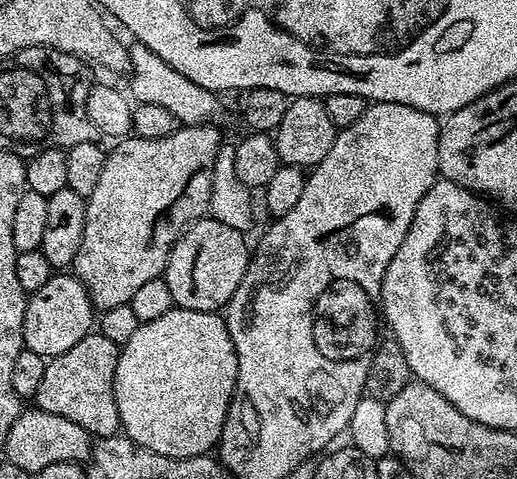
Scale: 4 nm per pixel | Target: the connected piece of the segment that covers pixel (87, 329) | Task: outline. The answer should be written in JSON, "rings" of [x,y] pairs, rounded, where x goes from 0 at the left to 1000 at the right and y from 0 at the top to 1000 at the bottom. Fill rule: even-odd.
{"rings":[[[104,570],[81,603],[54,616],[50,653],[43,670],[46,731],[87,745],[118,741],[128,729],[143,729],[159,704],[180,697],[182,643],[159,587],[139,570]]]}

